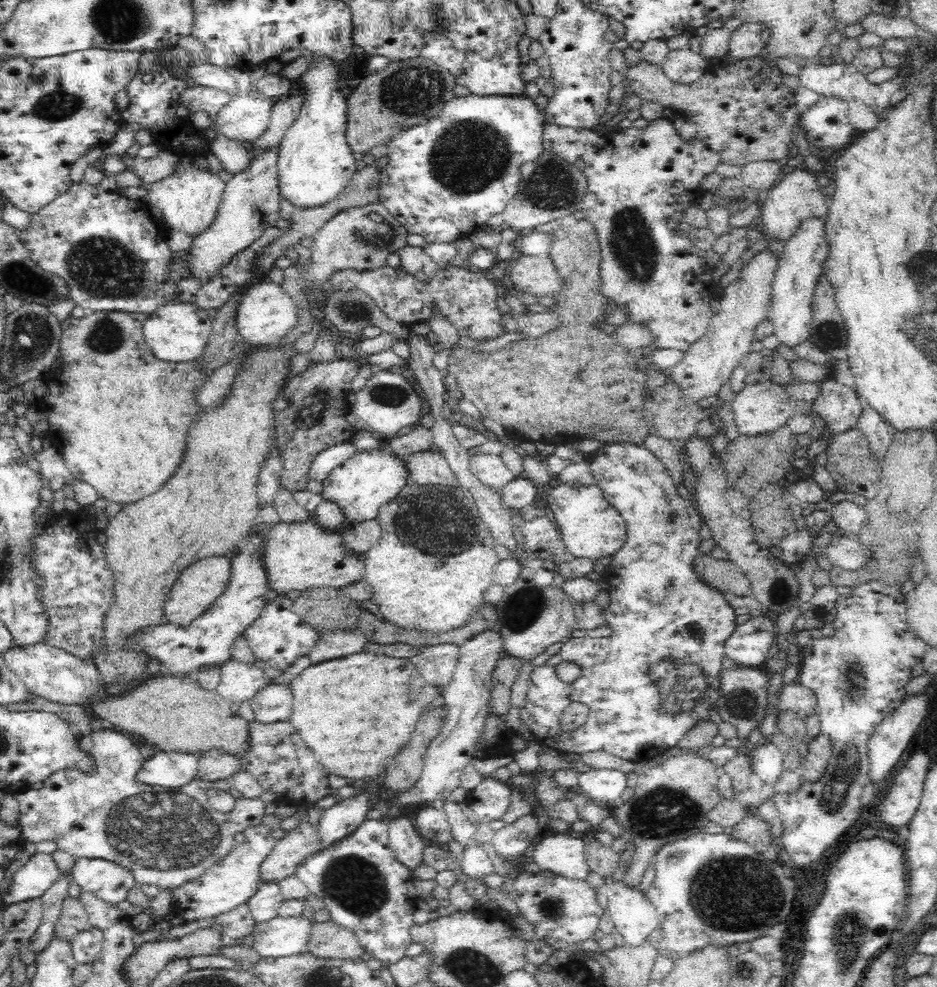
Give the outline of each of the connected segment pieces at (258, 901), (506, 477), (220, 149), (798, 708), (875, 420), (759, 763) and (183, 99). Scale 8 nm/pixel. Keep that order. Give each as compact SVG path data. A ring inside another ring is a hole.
M268 881L259 886L256 894L247 903L256 924L260 924L277 917L278 910L284 901L279 881Z
M478 452L471 456L469 469L482 484L495 490L516 478L502 461L501 455Z
M217 132L216 139L209 146L226 172L234 174L243 171L252 162L250 152L243 144L230 140L224 133Z
M796 681L783 688L779 704L781 712L794 711L798 718L806 719L812 714L816 714L818 699L812 689L802 686Z
M872 407L860 412L860 418L855 423L855 427L867 438L871 455L882 463L884 454L892 444L895 428Z
M767 739L757 744L752 744L748 749L753 772L755 772L764 783L774 785L784 772L783 753Z
M198 85L196 88L188 88L176 100L179 112L189 114L204 112L212 119L212 128L216 121L216 115L221 112L226 104L230 103L231 95L226 91L220 91L207 86Z

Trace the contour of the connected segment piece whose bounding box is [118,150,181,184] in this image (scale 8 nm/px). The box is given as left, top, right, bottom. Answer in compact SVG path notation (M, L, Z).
M167 150L160 151L158 156L156 156L155 158L150 158L149 160L140 158L138 156L136 156L134 159L130 159L130 157L128 157L128 152L118 156L121 156L122 160L127 165L126 170L134 171L134 173L136 173L136 175L140 177L142 183L148 184L152 184L153 182L162 180L162 178L168 178L168 176L172 176L172 174L176 172L176 166L180 165L181 162L181 158L178 154Z

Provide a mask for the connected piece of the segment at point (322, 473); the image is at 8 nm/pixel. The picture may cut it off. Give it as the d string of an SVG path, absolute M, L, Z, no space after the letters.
M350 441L331 446L319 452L312 461L309 477L312 480L326 480L334 468L344 464L354 454L356 454L356 446Z

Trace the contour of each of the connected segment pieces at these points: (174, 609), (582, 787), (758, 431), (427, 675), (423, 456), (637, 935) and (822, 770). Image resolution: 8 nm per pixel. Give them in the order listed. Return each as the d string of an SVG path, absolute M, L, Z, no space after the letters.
M224 555L208 556L206 559L198 560L195 564L186 567L171 587L167 597L163 611L165 623L178 627L190 627L193 620L210 609L210 606L228 588L230 576L232 576L232 562Z
M590 769L578 773L578 790L594 802L606 802L611 809L623 803L620 794L626 787L626 773L620 770Z
M771 381L756 382L744 387L735 394L731 404L734 413L734 423L741 435L758 436L765 432L774 432L787 424L796 414L797 400L786 392L783 386Z
M436 644L418 648L418 654L408 659L416 665L420 675L430 686L437 686L443 692L456 670L460 648L454 644Z
M424 450L416 452L404 459L408 469L407 483L416 483L426 486L442 484L446 486L459 486L456 474L450 468L443 453Z
M610 878L605 885L606 912L621 943L640 946L660 927L655 906L638 887L628 887L622 880Z
M822 733L810 738L808 743L808 754L803 763L805 771L802 779L814 782L826 774L826 764L832 756L832 744L830 737Z

